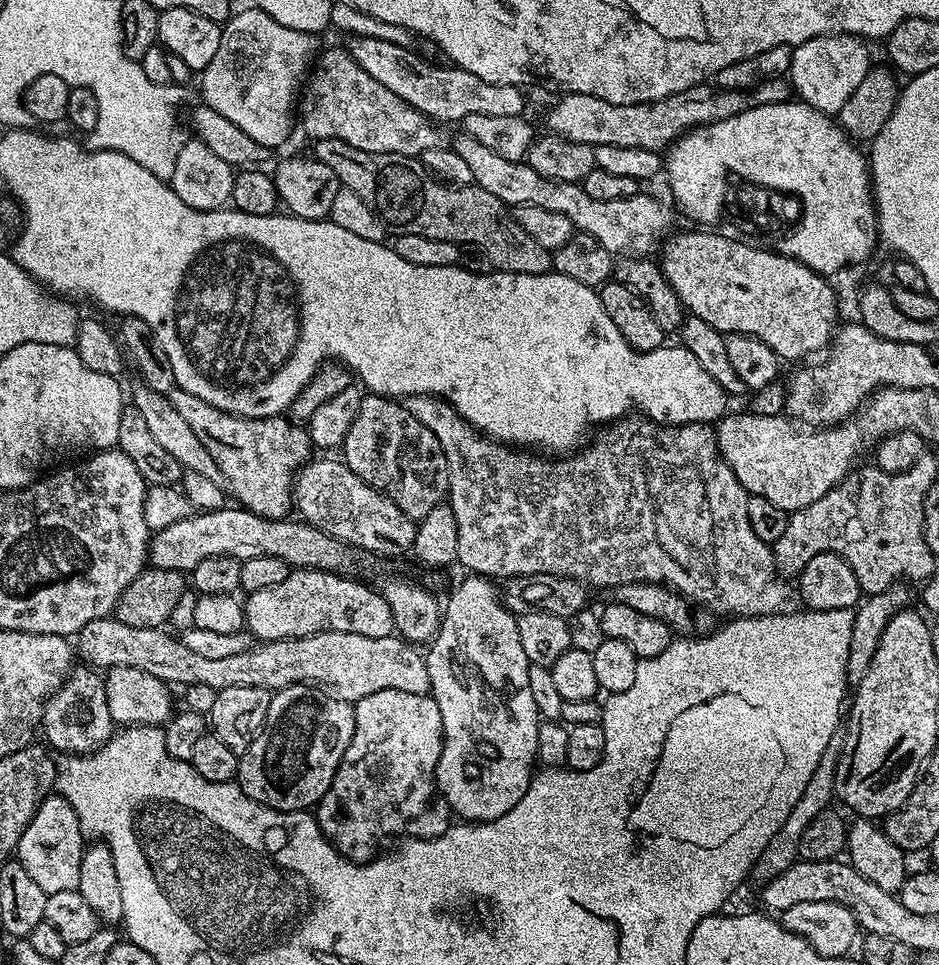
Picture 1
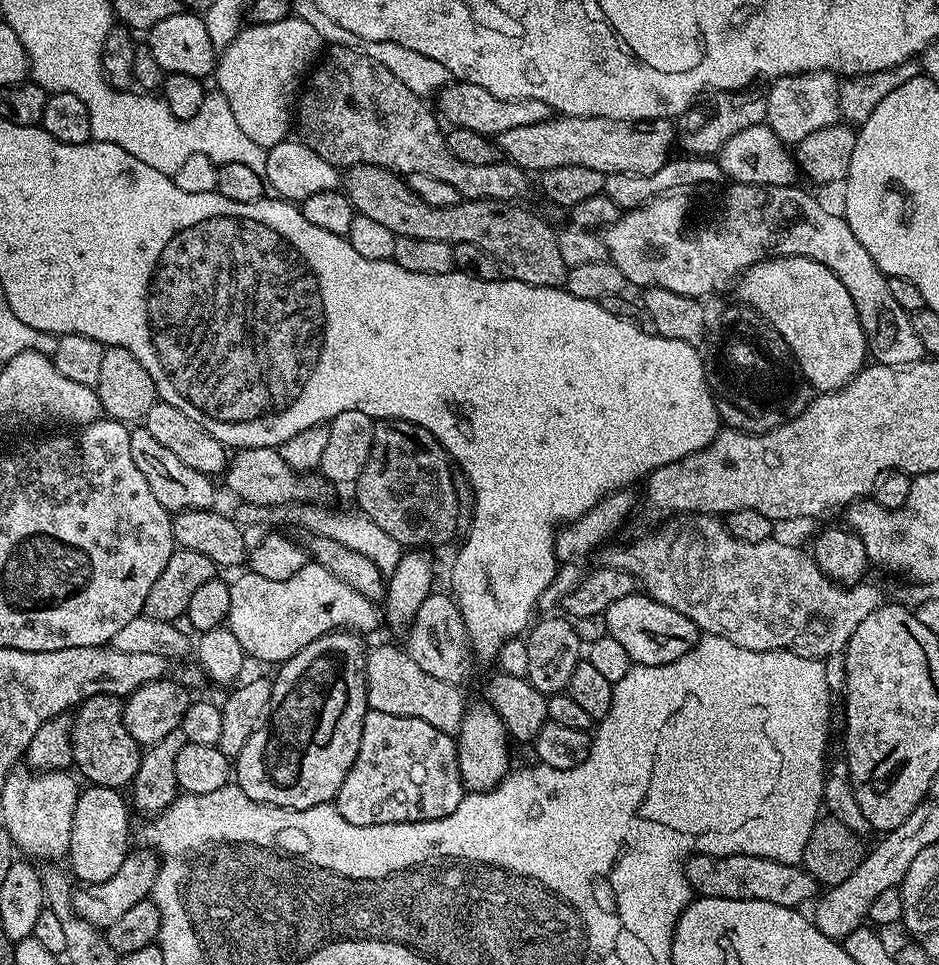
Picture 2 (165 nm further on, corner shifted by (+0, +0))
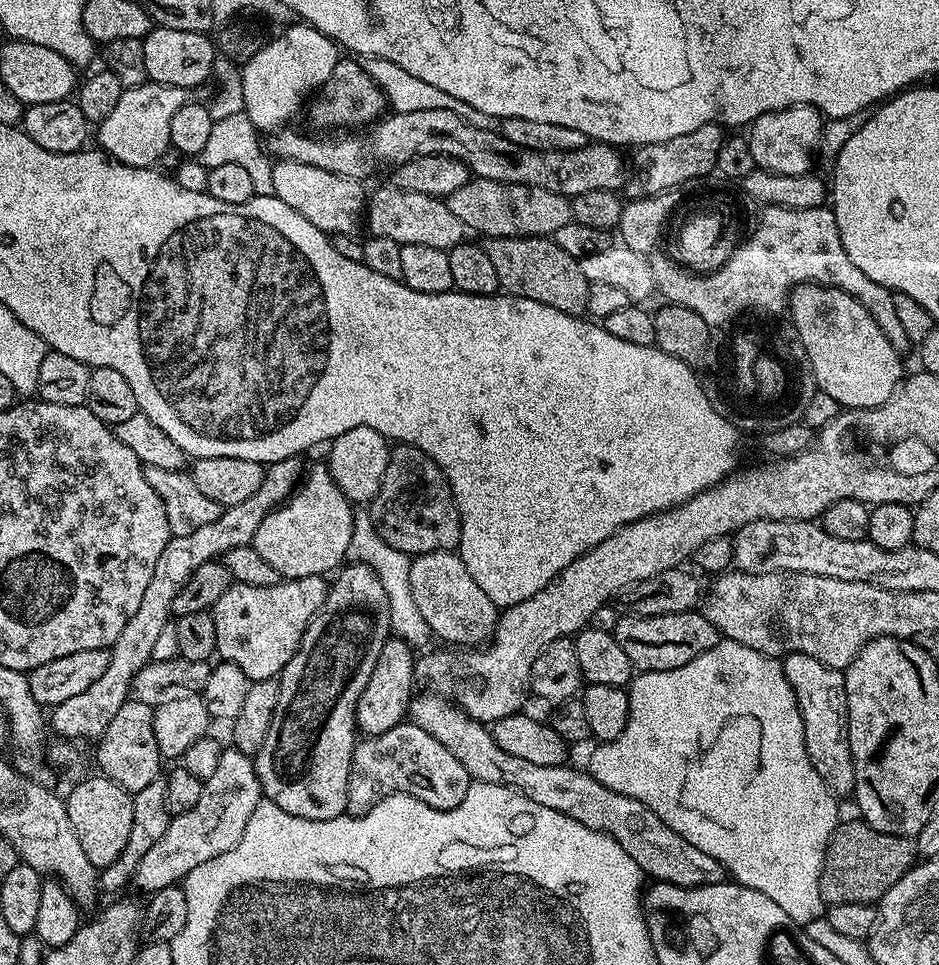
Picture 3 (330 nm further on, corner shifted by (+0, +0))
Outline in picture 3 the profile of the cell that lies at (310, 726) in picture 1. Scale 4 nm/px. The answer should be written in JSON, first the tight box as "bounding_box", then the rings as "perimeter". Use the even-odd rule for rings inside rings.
{"bounding_box":[254,562,392,820],"perimeter":[[[348,562],[335,573],[328,589],[328,597],[320,612],[308,624],[302,642],[290,658],[288,665],[279,674],[280,689],[278,690],[278,706],[274,710],[274,718],[270,722],[270,730],[266,730],[266,742],[262,742],[262,750],[258,750],[254,757],[256,773],[260,783],[260,791],[267,803],[286,810],[286,814],[294,814],[298,818],[307,820],[333,820],[345,815],[348,811],[348,783],[350,782],[350,766],[352,765],[352,752],[358,743],[358,729],[356,727],[356,707],[362,690],[366,690],[366,682],[370,682],[370,673],[374,671],[374,662],[378,662],[378,654],[382,646],[389,640],[392,632],[390,606],[387,602],[386,590],[382,588],[379,574],[370,566],[355,562]]]}

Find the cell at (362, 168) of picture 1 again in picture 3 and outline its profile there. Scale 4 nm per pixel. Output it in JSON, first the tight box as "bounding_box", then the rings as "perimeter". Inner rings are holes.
{"bounding_box":[482,236,589,317],"perimeter":[[[494,236],[483,241],[482,247],[486,250],[486,254],[490,257],[490,262],[494,266],[494,270],[498,270],[498,278],[500,279],[500,287],[509,296],[521,296],[522,298],[534,298],[534,302],[542,302],[546,306],[554,306],[554,310],[562,310],[571,316],[583,317],[588,310],[588,286],[589,282],[586,274],[582,274],[582,266],[570,254],[566,254],[566,250],[562,250],[562,246],[556,244],[555,239],[546,236]]]}

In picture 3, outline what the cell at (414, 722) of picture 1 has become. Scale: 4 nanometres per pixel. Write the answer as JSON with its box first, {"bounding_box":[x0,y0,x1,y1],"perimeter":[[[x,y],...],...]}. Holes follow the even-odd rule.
{"bounding_box":[347,722,470,815],"perimeter":[[[405,722],[377,736],[364,736],[357,743],[356,749],[352,752],[352,765],[350,766],[347,815],[366,814],[375,804],[382,802],[387,796],[393,796],[395,792],[410,794],[414,798],[426,802],[426,806],[431,808],[450,810],[454,806],[458,806],[462,802],[462,798],[466,798],[469,783],[470,778],[466,774],[462,762],[458,762],[458,758],[454,758],[454,754],[450,754],[450,750],[446,750],[446,746],[442,746],[442,742],[438,742],[438,738],[426,734],[426,730],[422,730],[417,724]]]}

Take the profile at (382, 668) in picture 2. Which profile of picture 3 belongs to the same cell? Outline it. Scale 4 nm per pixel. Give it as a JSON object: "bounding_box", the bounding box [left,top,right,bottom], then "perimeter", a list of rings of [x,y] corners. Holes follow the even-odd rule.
{"bounding_box":[407,690,726,888],"perimeter":[[[431,690],[424,691],[421,696],[420,693],[413,695],[407,719],[426,730],[426,734],[438,738],[438,742],[442,742],[458,762],[462,762],[473,781],[515,788],[538,806],[550,806],[550,810],[558,810],[558,814],[574,818],[574,822],[582,822],[582,826],[590,830],[614,837],[618,846],[638,862],[645,877],[653,881],[687,888],[725,883],[726,873],[722,865],[710,858],[710,854],[702,854],[698,846],[690,846],[690,842],[663,821],[660,813],[650,810],[650,806],[602,786],[602,782],[589,776],[587,771],[568,768],[567,763],[538,766],[535,762],[514,758],[514,754],[506,754],[506,750],[494,742],[489,725],[470,718],[449,697]]]}

